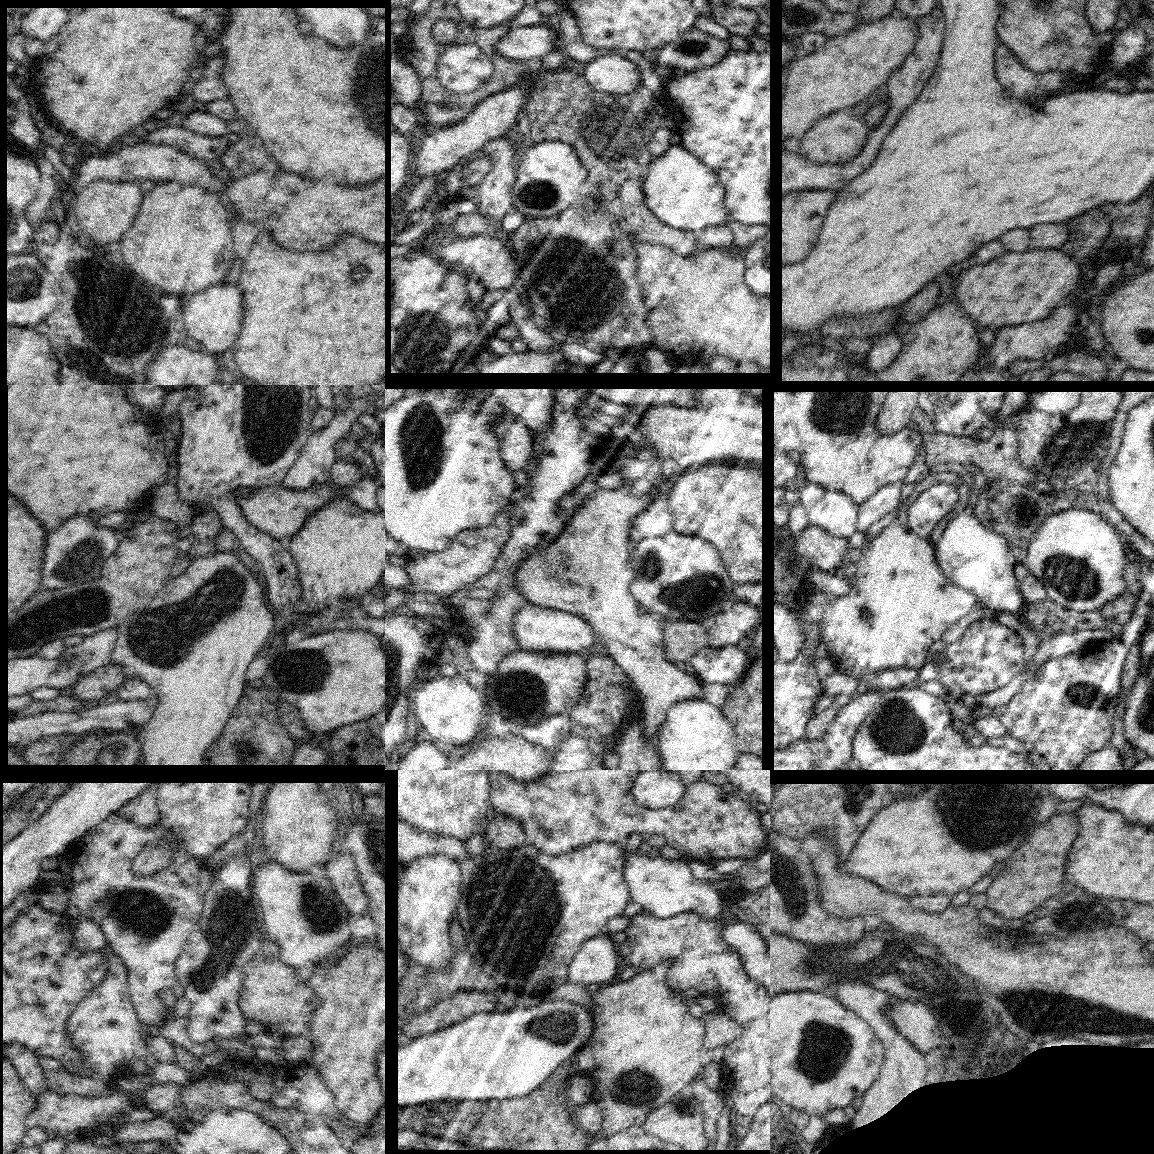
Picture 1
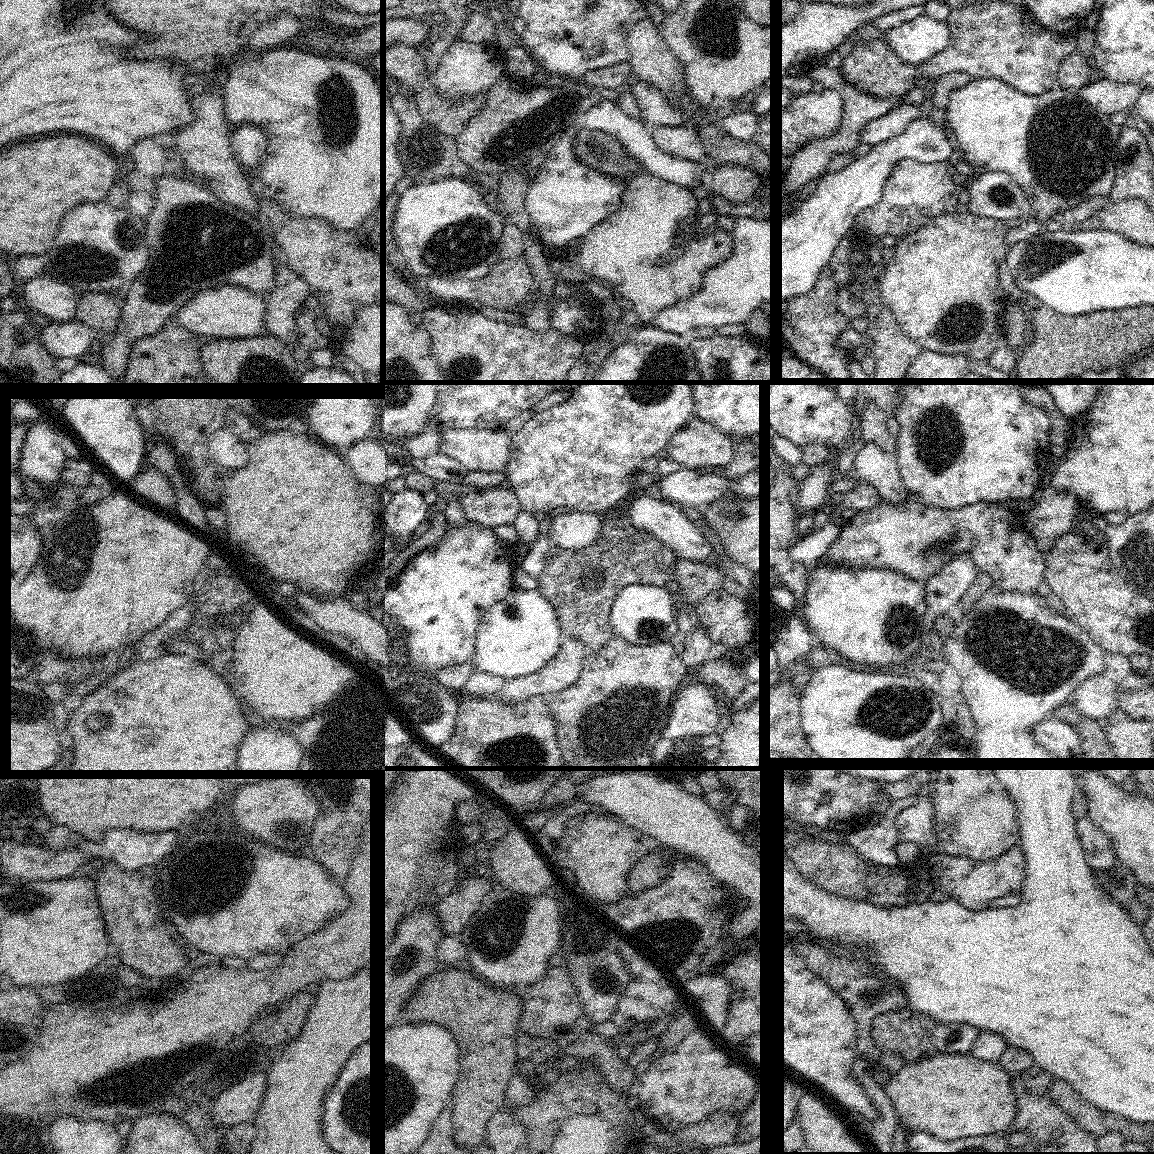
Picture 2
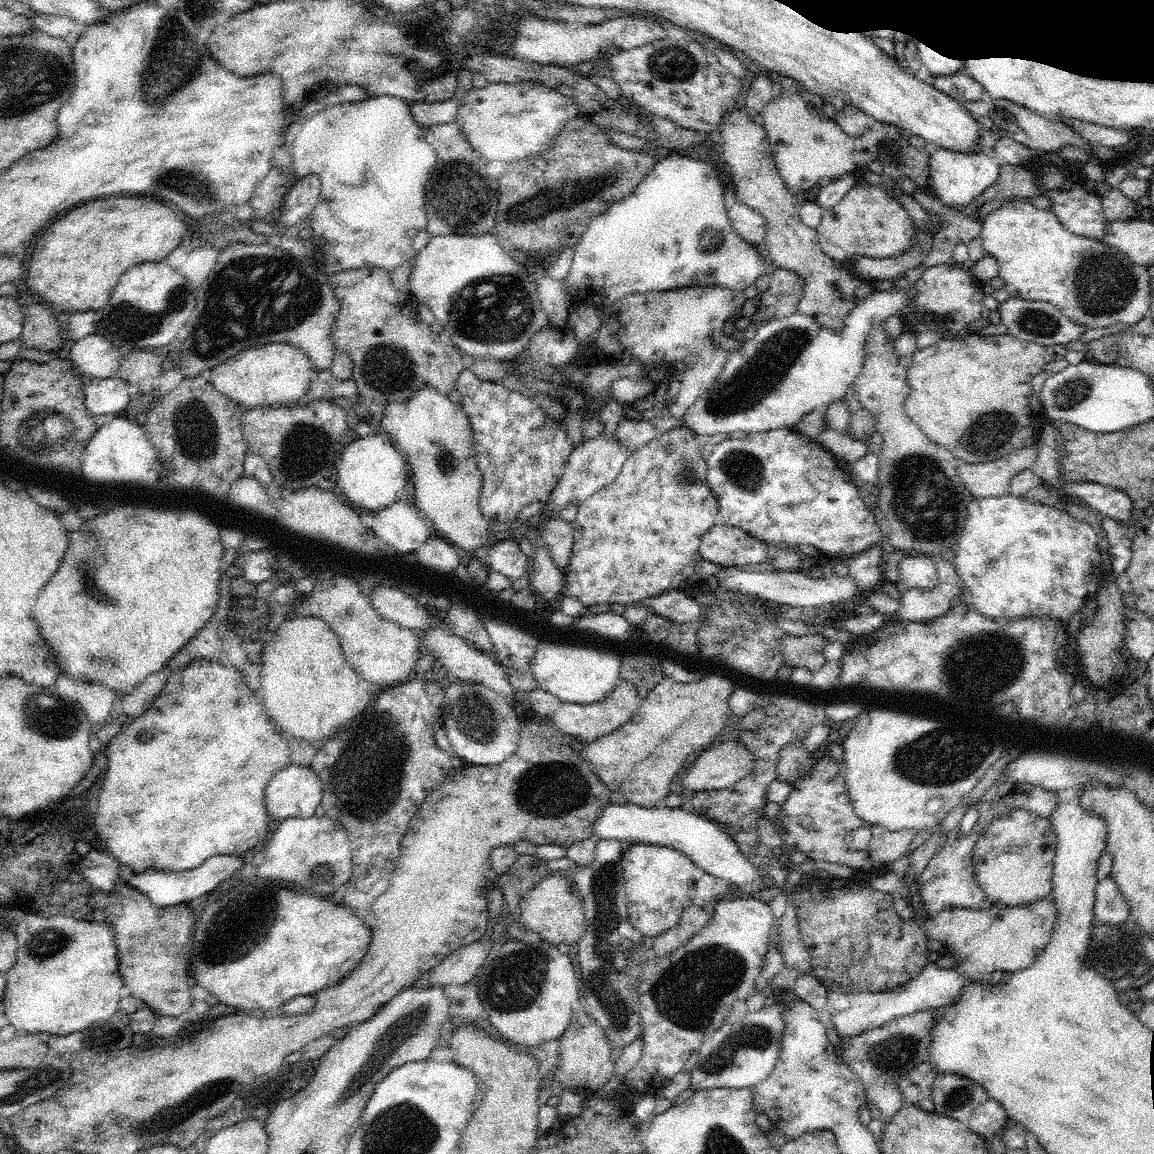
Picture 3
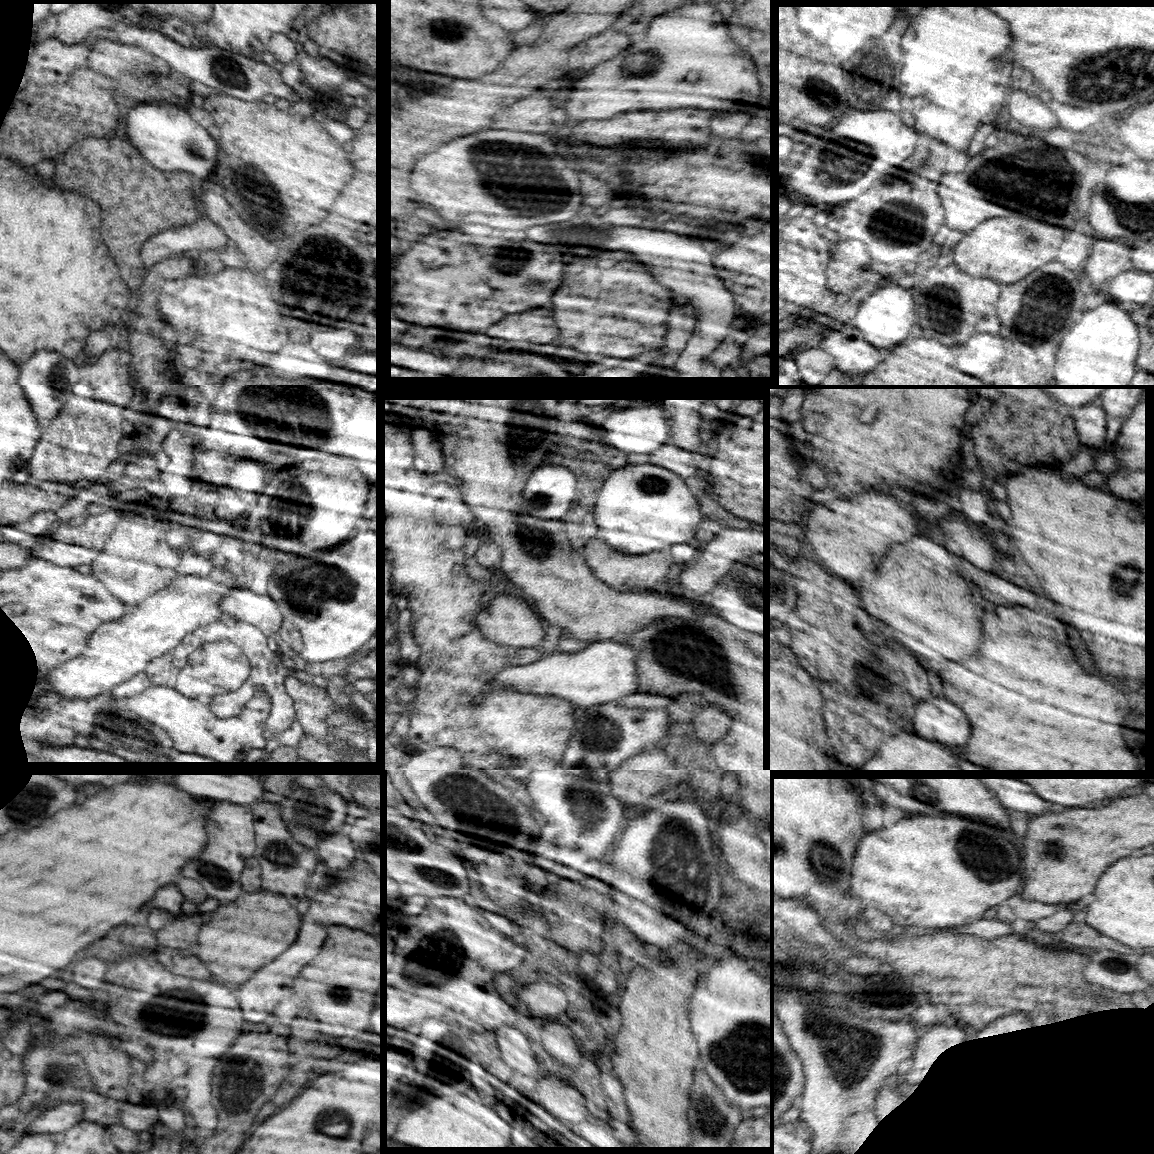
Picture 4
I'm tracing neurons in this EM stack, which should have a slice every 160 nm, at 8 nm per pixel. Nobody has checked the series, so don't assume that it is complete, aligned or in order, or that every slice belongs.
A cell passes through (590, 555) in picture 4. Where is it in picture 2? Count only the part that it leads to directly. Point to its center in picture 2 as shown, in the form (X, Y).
(563, 671)

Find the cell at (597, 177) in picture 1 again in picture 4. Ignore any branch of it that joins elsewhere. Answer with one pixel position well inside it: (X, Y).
(581, 447)

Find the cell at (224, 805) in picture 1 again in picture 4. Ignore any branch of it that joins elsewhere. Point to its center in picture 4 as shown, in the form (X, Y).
(278, 416)

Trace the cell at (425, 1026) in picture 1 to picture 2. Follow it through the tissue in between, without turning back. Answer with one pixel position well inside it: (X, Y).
(1132, 218)

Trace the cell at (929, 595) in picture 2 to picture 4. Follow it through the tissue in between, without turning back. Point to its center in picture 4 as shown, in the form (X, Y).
(246, 478)

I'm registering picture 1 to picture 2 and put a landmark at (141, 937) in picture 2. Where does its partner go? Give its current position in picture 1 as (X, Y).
(1040, 872)

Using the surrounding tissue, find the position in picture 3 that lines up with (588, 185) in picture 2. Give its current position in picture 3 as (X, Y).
(645, 253)

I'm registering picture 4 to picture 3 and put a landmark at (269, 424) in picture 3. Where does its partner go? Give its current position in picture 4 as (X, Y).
(981, 288)

